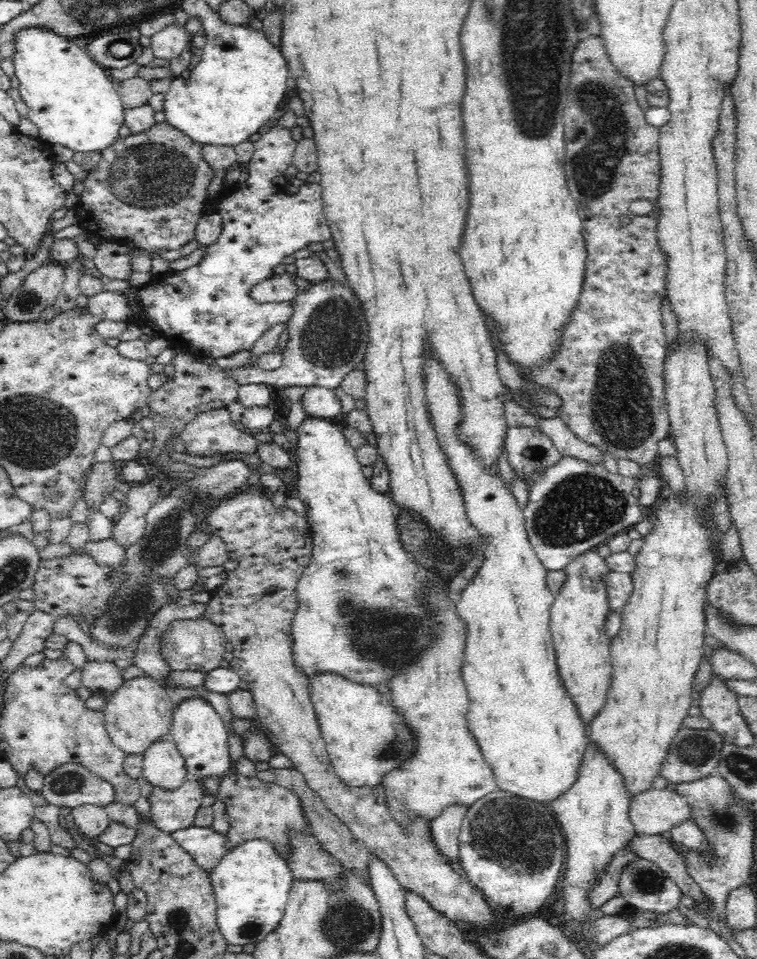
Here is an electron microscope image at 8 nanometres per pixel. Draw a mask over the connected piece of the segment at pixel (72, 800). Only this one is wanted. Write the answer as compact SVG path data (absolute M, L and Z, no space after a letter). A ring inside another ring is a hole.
M72 762L44 777L42 792L50 804L65 811L83 804L105 807L115 799L115 788L107 780Z

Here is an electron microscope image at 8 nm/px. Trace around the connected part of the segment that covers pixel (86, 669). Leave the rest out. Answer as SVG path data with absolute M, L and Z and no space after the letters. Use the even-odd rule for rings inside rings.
M87 661L81 667L81 686L88 688L91 694L103 694L105 702L110 700L116 688L124 684L124 678L120 669L114 662Z

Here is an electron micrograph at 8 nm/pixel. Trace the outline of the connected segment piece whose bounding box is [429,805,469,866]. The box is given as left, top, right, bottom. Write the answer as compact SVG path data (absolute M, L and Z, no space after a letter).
M454 805L446 807L436 819L429 822L432 838L446 860L459 864L459 834L461 822L468 807Z

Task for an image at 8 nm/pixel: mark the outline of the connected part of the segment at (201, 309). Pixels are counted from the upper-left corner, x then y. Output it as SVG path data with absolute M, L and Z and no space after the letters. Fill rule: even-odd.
M278 124L274 125L268 132L264 135L259 136L258 140L254 142L256 150L254 150L254 154L251 159L247 163L247 171L249 172L250 178L248 178L248 182L244 182L244 184L238 182L238 186L233 186L234 190L230 192L230 190L224 190L224 192L220 191L218 195L215 197L218 199L218 212L222 214L222 218L224 218L224 226L222 226L222 234L220 234L220 238L216 240L213 244L207 246L206 252L203 255L201 261L196 264L196 266L190 266L185 271L169 271L161 276L155 276L147 285L140 287L137 289L137 302L140 304L140 310L135 312L135 310L131 310L131 302L127 300L126 295L124 293L116 293L114 291L102 291L98 294L93 294L89 296L88 306L86 312L88 312L92 319L95 321L101 320L115 320L116 322L127 322L129 324L136 324L140 326L147 322L147 324L154 324L154 326L158 326L158 332L160 336L167 340L169 346L176 349L182 349L183 351L188 350L188 353L191 353L194 356L204 356L204 357L212 357L214 359L220 356L230 356L230 354L236 354L236 352L242 352L242 350L248 350L252 348L252 345L258 340L262 338L262 334L270 328L270 326L276 326L276 324L282 324L282 322L288 322L293 313L293 305L289 302L278 302L278 301L267 301L264 303L260 303L255 301L250 295L250 290L253 287L256 287L259 283L266 282L272 278L272 275L275 274L273 268L282 262L282 259L285 256L290 256L296 250L300 250L300 248L307 247L308 244L312 244L312 242L322 242L325 245L331 243L331 232L330 225L326 220L326 215L323 209L323 200L322 200L322 186L320 183L316 182L305 182L305 184L298 187L298 192L290 192L290 194L286 193L285 187L280 186L279 184L272 183L272 180L276 178L276 176L286 175L286 168L288 166L292 166L294 159L294 152L297 146L296 140L292 138L292 134L290 129L284 128Z

